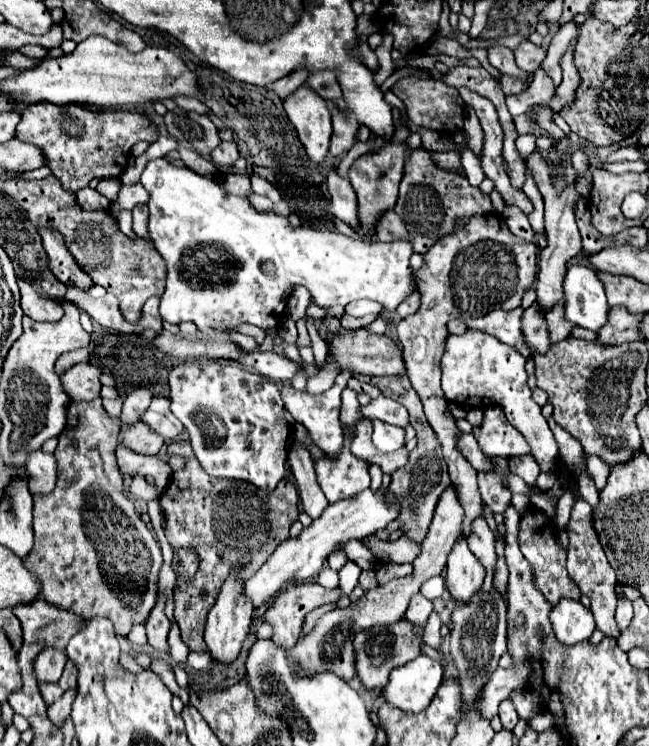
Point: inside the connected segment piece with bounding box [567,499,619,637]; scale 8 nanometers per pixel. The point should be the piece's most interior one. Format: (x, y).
(587, 565)

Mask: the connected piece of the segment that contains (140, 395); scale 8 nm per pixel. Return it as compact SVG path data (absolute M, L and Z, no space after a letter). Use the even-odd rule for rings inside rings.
M135 389L133 393L129 393L123 401L123 411L121 411L121 423L133 423L133 421L139 421L139 417L143 415L143 411L149 407L153 399L153 393L151 389Z

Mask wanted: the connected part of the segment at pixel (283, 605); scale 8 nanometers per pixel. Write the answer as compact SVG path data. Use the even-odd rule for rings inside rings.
M307 581L301 585L289 585L285 591L281 591L273 605L265 611L265 621L273 625L271 639L287 649L291 649L301 633L301 625L305 615L311 609L317 609L325 603L337 603L341 597L341 589L333 587L321 587L315 581Z

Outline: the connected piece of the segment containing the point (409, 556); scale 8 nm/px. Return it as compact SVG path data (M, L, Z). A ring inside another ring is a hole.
M369 537L367 541L363 541L369 551L373 555L379 555L379 559L387 559L391 563L413 563L413 559L419 555L421 547L413 541L409 541L407 537L399 537L397 541L381 541L377 537Z

